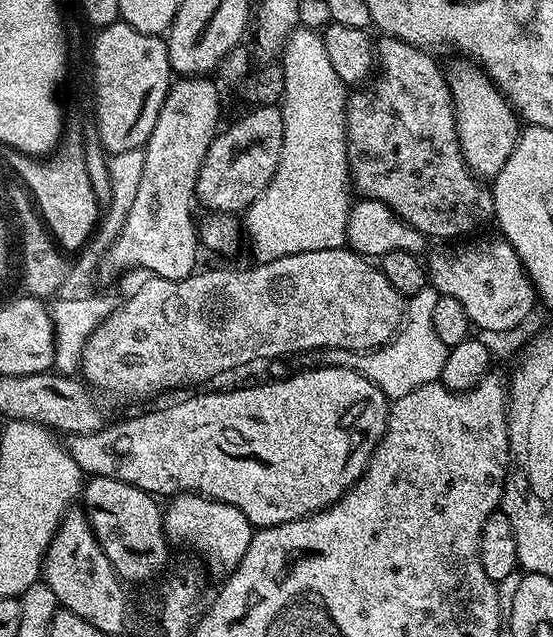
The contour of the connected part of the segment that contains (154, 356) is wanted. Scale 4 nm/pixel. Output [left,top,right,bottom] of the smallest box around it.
[79,247,405,401]

